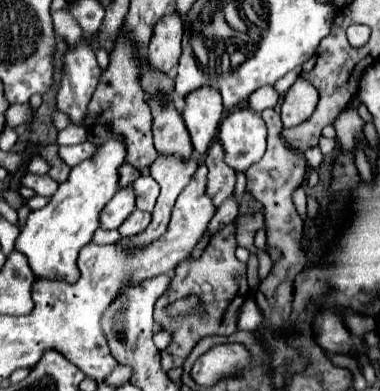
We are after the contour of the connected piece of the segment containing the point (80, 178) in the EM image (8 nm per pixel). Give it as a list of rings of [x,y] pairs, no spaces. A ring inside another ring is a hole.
[[[96,125],[89,137],[98,145],[96,155],[70,169],[68,179],[60,183],[50,203],[42,209],[32,211],[26,219],[24,231],[20,231],[20,235],[16,237],[16,251],[20,251],[28,259],[32,273],[40,279],[64,283],[78,281],[78,253],[92,241],[94,231],[100,227],[100,211],[118,191],[118,167],[126,157],[124,143],[105,125]]]

